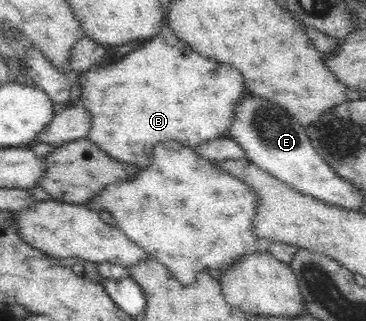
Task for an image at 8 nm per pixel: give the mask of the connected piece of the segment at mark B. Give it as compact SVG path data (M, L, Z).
M169 27L113 65L103 65L103 69L101 65L91 66L77 74L81 86L79 101L91 112L91 131L86 139L111 155L111 158L139 169L151 165L154 147L159 143L173 141L194 148L211 139L226 137L235 118L233 107L249 92L244 77L235 67L201 55L188 43L177 39Z

